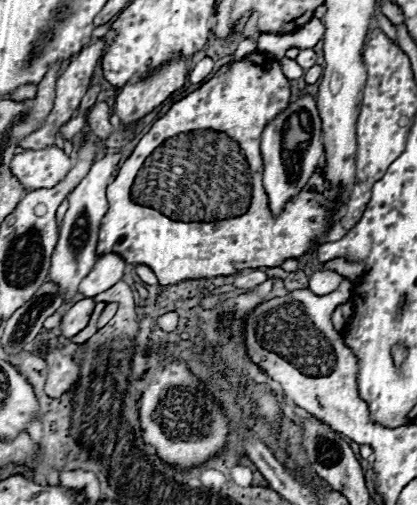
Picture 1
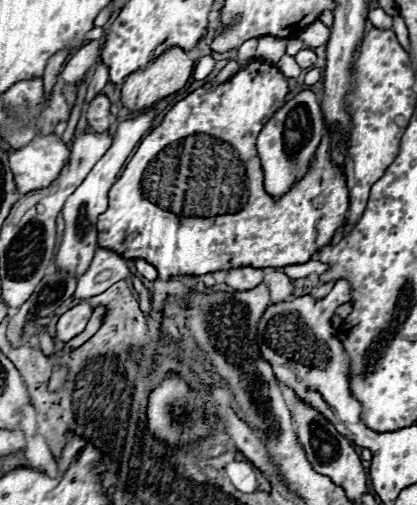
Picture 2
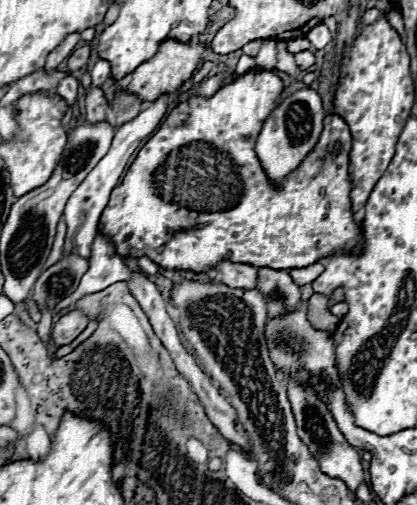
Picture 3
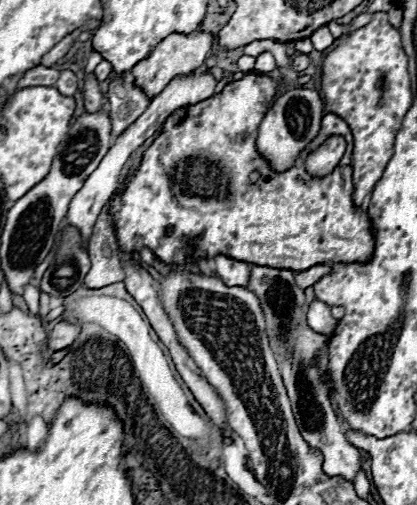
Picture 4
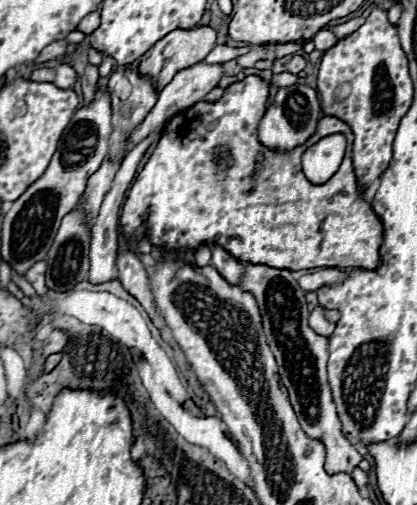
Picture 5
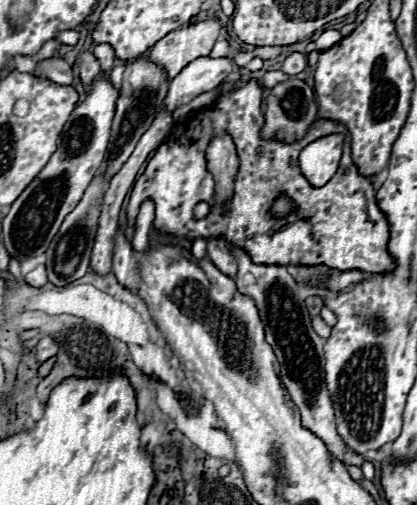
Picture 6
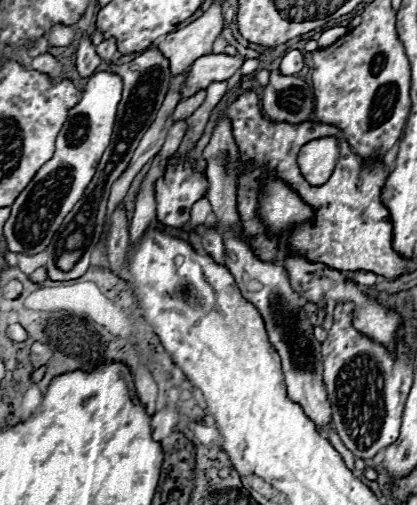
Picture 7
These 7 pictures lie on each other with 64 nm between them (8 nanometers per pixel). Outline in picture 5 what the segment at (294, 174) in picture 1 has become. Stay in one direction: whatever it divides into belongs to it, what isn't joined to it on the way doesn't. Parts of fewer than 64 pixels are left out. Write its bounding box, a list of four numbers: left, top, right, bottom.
[258,84,322,152]

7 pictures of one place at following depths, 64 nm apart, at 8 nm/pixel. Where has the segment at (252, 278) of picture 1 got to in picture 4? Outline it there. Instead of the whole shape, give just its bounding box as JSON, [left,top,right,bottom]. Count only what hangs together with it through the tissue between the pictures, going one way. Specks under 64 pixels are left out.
[214,256,252,286]

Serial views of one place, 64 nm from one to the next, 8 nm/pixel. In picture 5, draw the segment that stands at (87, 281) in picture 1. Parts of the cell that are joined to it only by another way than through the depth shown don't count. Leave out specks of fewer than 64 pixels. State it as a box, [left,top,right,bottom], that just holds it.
[88,128,162,284]

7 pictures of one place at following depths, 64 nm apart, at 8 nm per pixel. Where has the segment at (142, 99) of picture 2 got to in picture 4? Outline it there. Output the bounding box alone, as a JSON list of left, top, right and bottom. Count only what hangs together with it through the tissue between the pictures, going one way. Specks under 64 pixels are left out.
[132,32,212,98]

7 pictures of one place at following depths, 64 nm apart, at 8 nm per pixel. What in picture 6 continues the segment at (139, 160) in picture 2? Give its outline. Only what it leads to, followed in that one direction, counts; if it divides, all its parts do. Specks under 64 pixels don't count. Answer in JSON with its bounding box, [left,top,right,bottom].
[126,78,394,272]

